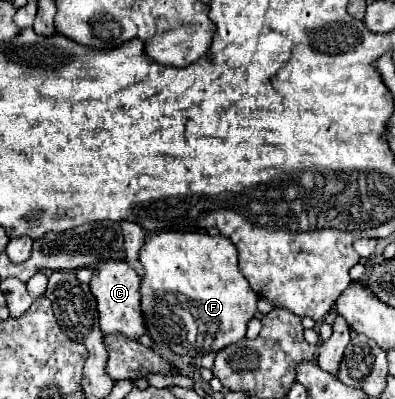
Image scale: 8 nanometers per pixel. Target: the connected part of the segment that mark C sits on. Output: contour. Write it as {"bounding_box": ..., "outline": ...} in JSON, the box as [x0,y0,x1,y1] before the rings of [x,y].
{"bounding_box":[90,260,146,340],"outline":[[[106,260],[96,264],[94,276],[90,280],[90,290],[98,304],[102,334],[122,334],[130,340],[138,340],[142,334],[146,334],[140,308],[140,278],[124,260]]]}

